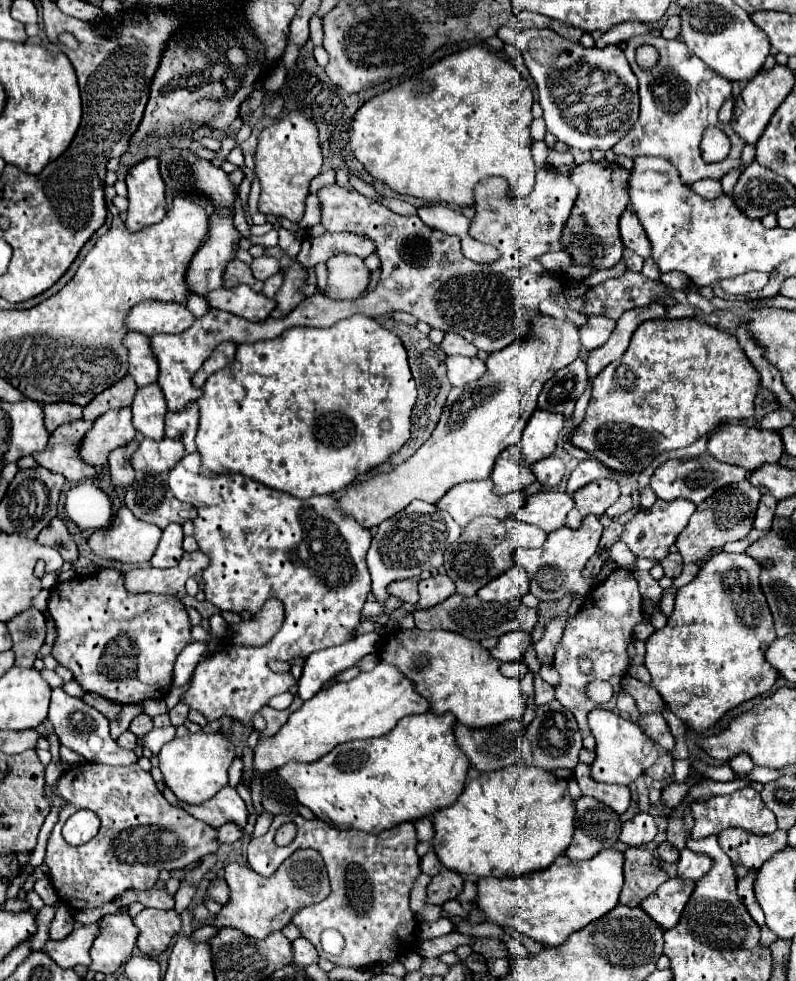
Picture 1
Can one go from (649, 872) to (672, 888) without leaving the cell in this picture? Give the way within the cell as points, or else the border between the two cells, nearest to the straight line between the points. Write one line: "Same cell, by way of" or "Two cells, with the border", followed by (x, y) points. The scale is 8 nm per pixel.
Two cells, with the border (639, 907), (639, 905), (643, 902), (643, 899), (649, 897), (651, 893), (654, 893), (668, 879)

